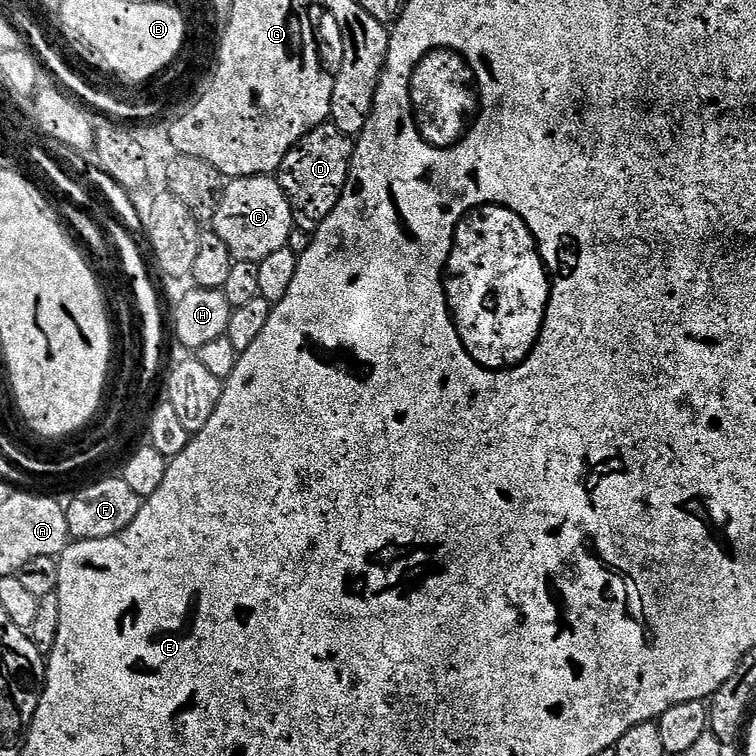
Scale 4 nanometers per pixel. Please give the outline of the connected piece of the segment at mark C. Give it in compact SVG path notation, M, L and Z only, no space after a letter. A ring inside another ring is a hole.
M237 176L224 185L220 204L210 217L215 239L228 247L233 261L253 260L259 262L270 258L274 250L289 247L294 221L292 207L279 179L266 176Z

